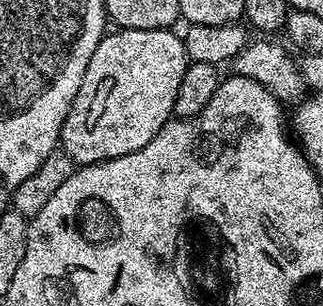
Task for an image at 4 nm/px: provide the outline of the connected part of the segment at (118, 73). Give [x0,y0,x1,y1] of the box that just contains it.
[59,28,190,166]

